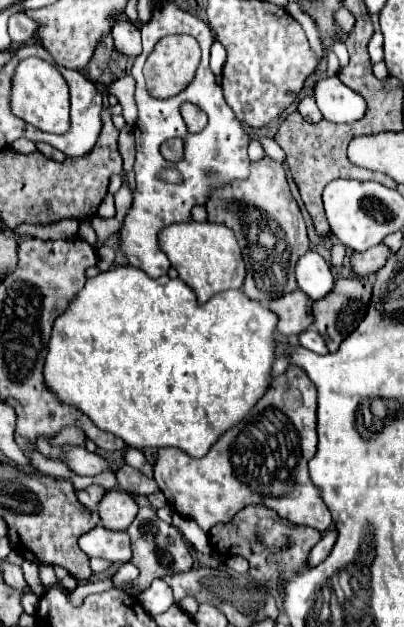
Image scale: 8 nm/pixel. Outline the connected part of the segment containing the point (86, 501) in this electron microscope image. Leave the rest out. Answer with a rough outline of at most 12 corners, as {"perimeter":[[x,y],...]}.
{"perimeter":[[89,486],[79,490],[79,502],[89,510],[105,494],[103,486]]}

